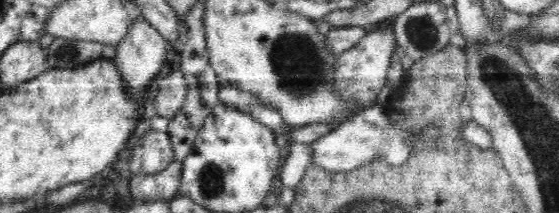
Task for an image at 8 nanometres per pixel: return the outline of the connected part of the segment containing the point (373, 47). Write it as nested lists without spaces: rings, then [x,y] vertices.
[[[377,26],[363,35],[363,39],[358,41],[356,47],[341,53],[335,65],[335,88],[341,94],[340,97],[373,105],[381,89],[387,86],[387,72],[395,48],[397,48],[395,32]]]

